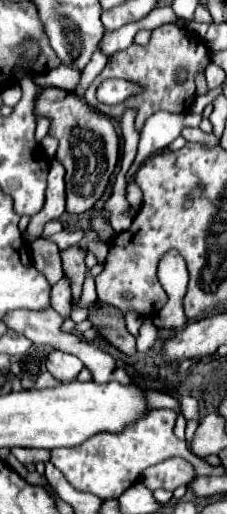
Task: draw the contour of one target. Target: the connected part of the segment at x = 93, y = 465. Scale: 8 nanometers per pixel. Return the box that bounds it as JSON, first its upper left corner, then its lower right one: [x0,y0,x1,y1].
[50,408,196,498]

